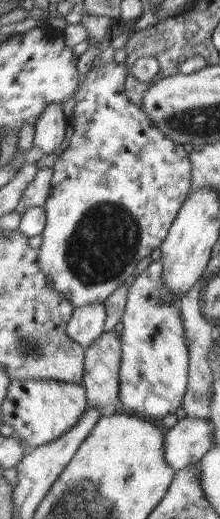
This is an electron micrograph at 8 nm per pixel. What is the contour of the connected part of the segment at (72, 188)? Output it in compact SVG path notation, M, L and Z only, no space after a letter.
M102 62L101 66L94 68L81 80L78 90L74 93L75 107L72 113L69 125L73 127L73 135L69 146L59 152L57 160L52 168L51 189L47 196L46 203L43 207L46 213L46 224L42 231L42 244L38 247L39 263L43 273L47 276L48 282L52 283L57 291L63 297L71 302L73 307L86 306L87 304L102 304L108 295L111 295L117 287L124 285L129 275L133 274L133 270L137 267L137 263L145 257L151 255L153 249L160 247L161 242L168 234L169 228L187 199L188 193L191 191L191 170L192 165L188 159L188 153L183 148L183 144L178 144L170 137L161 133L157 127L153 127L153 123L149 121L149 116L125 95L125 80L127 75L124 64L111 62Z

